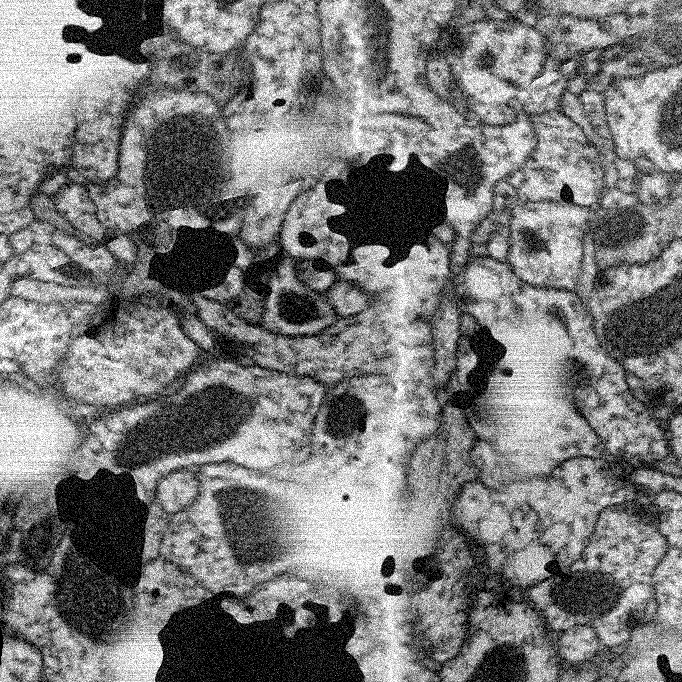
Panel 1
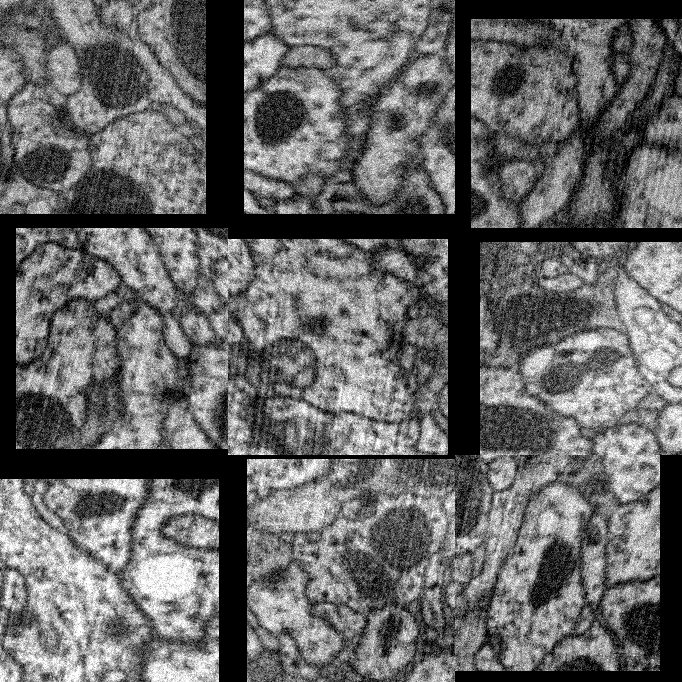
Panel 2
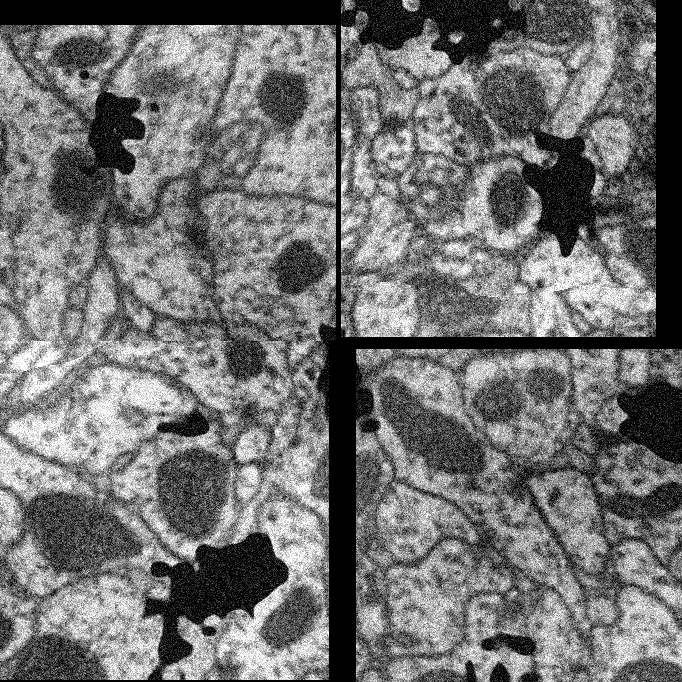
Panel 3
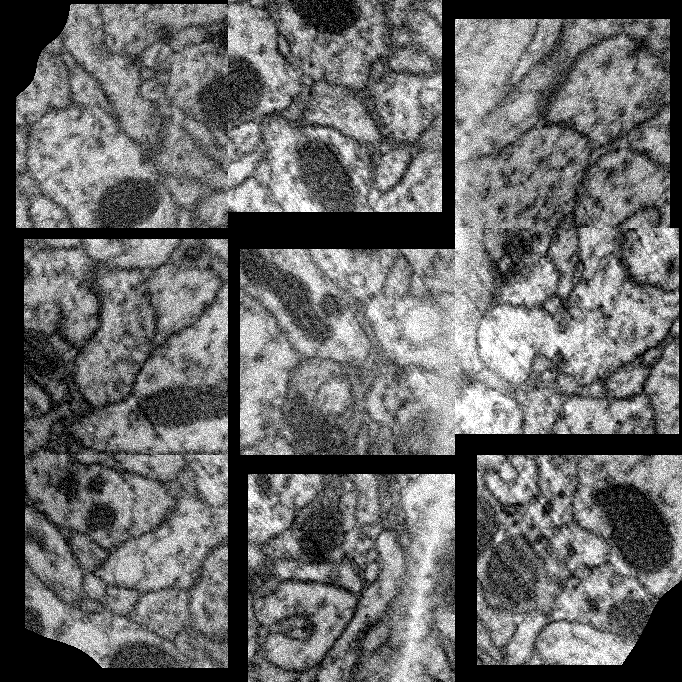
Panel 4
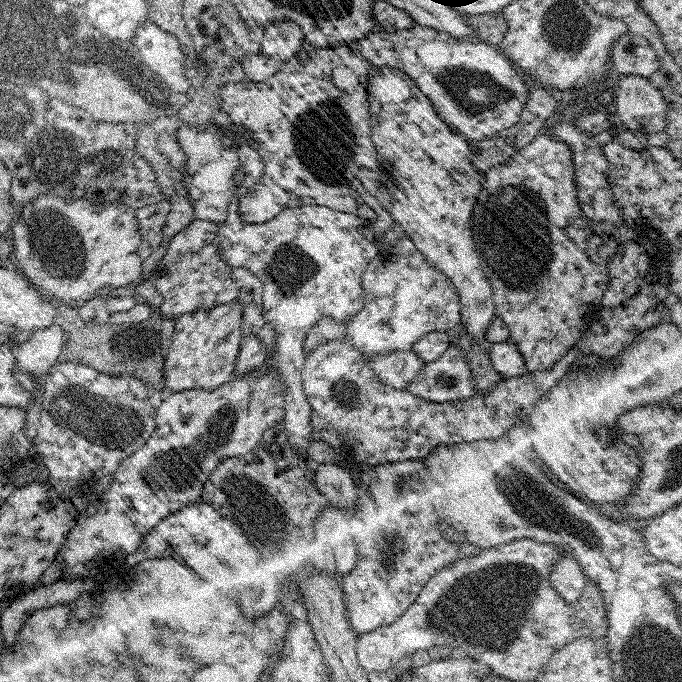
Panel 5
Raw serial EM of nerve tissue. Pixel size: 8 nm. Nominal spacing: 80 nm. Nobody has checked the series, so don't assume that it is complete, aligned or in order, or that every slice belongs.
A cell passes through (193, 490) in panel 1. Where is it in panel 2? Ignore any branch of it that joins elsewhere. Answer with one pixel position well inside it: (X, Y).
(64, 71)

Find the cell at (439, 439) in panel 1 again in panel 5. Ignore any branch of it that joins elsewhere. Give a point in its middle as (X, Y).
(322, 597)

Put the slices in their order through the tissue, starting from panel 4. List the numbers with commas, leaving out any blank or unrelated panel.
4, 2, 3, 5, 1

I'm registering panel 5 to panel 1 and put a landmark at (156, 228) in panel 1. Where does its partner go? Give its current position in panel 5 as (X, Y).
(582, 308)

